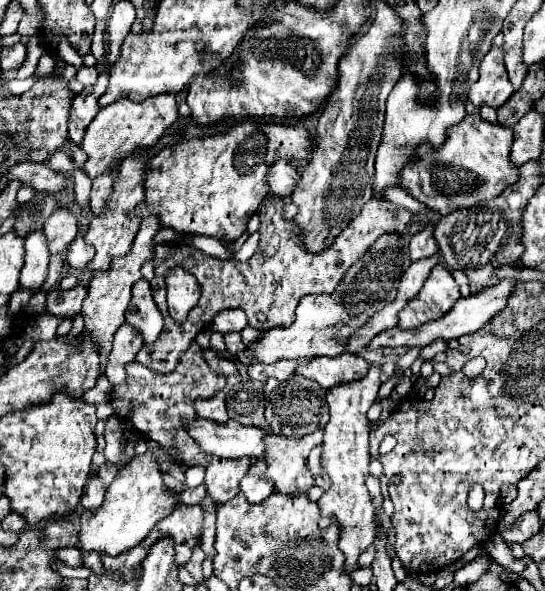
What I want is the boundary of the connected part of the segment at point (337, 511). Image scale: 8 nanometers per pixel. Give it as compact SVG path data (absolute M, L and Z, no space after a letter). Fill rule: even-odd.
M371 363L369 365L369 373L361 379L361 381L351 381L345 385L333 385L329 389L329 423L325 425L325 437L323 437L323 471L329 475L331 479L331 487L327 491L323 491L321 499L319 499L319 507L321 507L321 517L319 517L319 525L327 527L329 525L329 517L333 515L339 523L339 531L341 531L341 539L339 539L339 549L345 555L345 573L351 573L357 567L357 559L359 555L367 549L367 545L373 541L375 537L375 509L365 485L365 477L369 475L369 419L367 419L367 411L369 407L377 401L377 393L381 387L381 365Z

